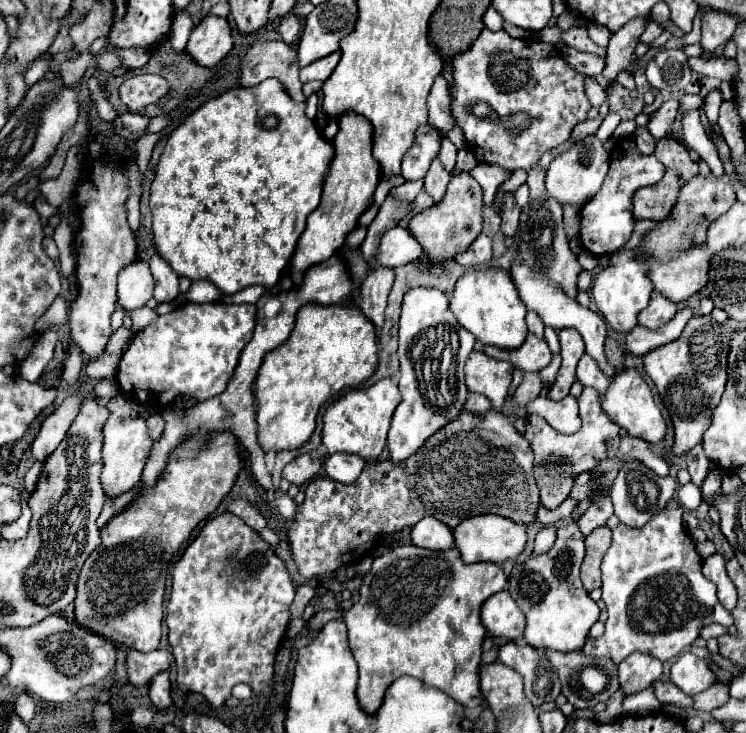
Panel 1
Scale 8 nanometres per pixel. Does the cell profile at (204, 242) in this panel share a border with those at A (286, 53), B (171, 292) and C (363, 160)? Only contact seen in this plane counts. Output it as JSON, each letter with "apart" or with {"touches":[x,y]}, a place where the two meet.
{"A":{"touches":[282,86]},"B":{"touches":[168,262]},"C":{"touches":[318,203]}}

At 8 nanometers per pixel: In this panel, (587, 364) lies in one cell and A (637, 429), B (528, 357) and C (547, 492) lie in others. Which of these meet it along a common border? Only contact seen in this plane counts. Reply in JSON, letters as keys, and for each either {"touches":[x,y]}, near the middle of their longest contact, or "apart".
{"A":{"touches":[606,389]},"B":"apart","C":{"touches":[593,389]}}

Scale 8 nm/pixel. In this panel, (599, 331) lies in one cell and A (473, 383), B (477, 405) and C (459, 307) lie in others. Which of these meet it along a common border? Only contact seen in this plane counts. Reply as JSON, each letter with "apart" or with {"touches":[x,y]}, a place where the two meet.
{"A":"apart","B":"apart","C":{"touches":[518,290]}}

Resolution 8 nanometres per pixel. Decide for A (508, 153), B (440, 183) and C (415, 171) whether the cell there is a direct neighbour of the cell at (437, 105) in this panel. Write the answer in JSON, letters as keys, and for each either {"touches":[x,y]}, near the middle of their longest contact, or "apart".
{"A":{"touches":[452,115]},"B":"apart","C":{"touches":[437,127]}}

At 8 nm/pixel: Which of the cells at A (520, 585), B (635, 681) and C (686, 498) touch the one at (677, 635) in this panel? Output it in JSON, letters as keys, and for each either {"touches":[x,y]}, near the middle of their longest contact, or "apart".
{"A":{"touches":[585,642]},"B":{"touches":[642,652]},"C":{"touches":[680,503]}}

